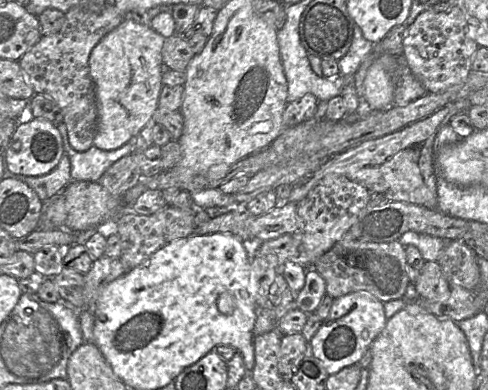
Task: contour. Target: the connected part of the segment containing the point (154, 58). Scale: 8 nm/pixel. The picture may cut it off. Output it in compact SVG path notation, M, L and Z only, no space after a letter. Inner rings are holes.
M125 18L104 36L89 56L90 76L95 85L97 131L93 145L115 150L135 137L153 119L162 87L162 35L151 27Z

